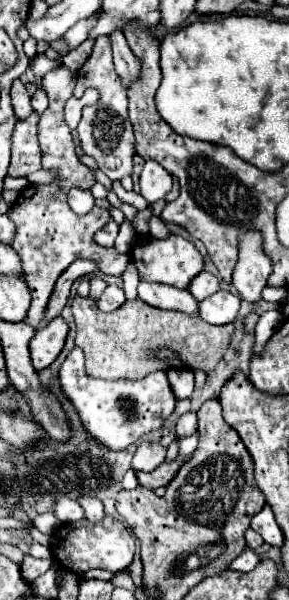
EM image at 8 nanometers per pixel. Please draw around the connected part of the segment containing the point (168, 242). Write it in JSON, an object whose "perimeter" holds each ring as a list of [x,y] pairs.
{"perimeter":[[[139,235],[139,243],[131,251],[131,263],[139,271],[141,279],[159,281],[177,289],[187,289],[189,281],[203,271],[203,257],[199,249],[181,235],[169,235],[167,239],[151,239],[147,235]]]}

